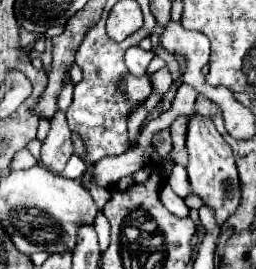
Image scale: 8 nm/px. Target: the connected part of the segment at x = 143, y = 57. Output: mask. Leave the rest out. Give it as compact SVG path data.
M129 47L125 53L125 65L135 77L143 77L147 73L147 65L151 59L153 51L143 51L141 47Z

